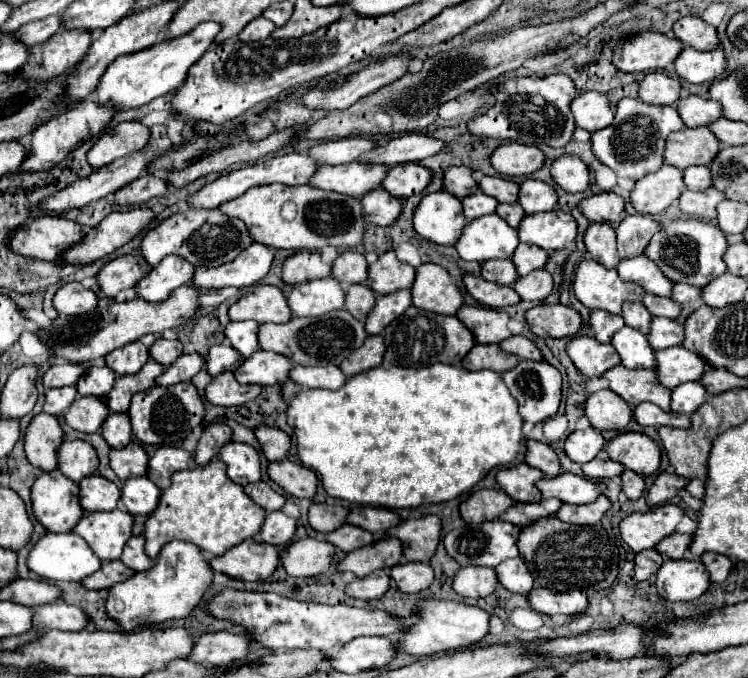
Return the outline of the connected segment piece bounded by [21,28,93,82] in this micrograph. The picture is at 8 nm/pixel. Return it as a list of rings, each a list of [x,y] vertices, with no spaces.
[[[61,28],[55,36],[51,36],[43,50],[43,62],[37,70],[37,62],[27,62],[21,74],[29,80],[51,80],[55,76],[63,76],[65,72],[75,70],[79,60],[83,60],[87,48],[93,42],[93,34],[87,30],[65,30]]]

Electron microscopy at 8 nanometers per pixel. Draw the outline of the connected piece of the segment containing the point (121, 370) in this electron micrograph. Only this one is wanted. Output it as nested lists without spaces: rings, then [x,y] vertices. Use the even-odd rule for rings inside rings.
[[[131,342],[131,344],[117,348],[117,350],[113,350],[111,354],[105,356],[107,366],[117,376],[137,374],[147,360],[149,360],[149,352],[147,352],[147,346],[143,346],[141,342]]]

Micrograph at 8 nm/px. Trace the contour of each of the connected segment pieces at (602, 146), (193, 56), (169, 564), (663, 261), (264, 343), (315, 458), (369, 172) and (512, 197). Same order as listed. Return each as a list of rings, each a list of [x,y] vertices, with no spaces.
[[[621,98],[617,102],[615,120],[591,134],[591,148],[599,162],[609,166],[617,176],[639,180],[647,172],[655,172],[663,164],[665,140],[671,132],[685,128],[673,106],[649,106],[635,98]]]
[[[203,22],[195,26],[191,32],[187,32],[185,36],[157,42],[151,48],[145,48],[143,52],[135,52],[131,56],[121,56],[107,68],[107,72],[101,76],[97,84],[95,92],[97,92],[99,104],[105,104],[111,100],[119,110],[127,110],[127,108],[143,106],[163,94],[175,92],[175,88],[179,88],[183,80],[187,80],[189,68],[215,44],[215,36],[219,30],[221,30],[221,24]]]
[[[173,540],[165,544],[149,570],[133,574],[129,580],[123,580],[109,588],[109,596],[105,602],[105,612],[113,618],[123,630],[135,630],[139,626],[147,626],[153,622],[167,622],[185,618],[193,606],[201,602],[203,592],[211,584],[213,570],[201,550],[195,544]]]
[[[679,218],[669,220],[661,226],[661,230],[647,244],[645,256],[653,260],[671,282],[685,282],[703,288],[713,278],[727,272],[723,264],[725,250],[727,250],[725,234],[715,224],[707,224],[695,218]]]
[[[335,310],[321,318],[291,318],[283,324],[263,324],[259,326],[259,346],[263,350],[271,350],[287,356],[295,364],[301,366],[317,366],[317,364],[341,364],[353,350],[357,350],[367,332],[363,322],[355,320],[347,310]]]
[[[435,362],[427,368],[417,368],[417,370],[381,364],[373,370],[355,374],[339,390],[301,390],[287,406],[287,424],[293,428],[293,434],[297,438],[297,458],[301,460],[301,464],[305,464],[307,468],[315,470],[321,476],[323,488],[329,496],[341,498],[347,502],[355,502],[355,504],[389,508],[389,510],[417,508],[421,504],[437,504],[437,502],[445,502],[445,500],[451,500],[451,498],[457,498],[457,496],[469,492],[491,468],[513,462],[521,448],[521,442],[523,442],[523,434],[521,434],[523,420],[517,412],[517,402],[509,394],[507,386],[503,384],[499,374],[495,374],[491,370],[469,372],[461,366],[449,366],[449,364],[441,364],[441,362]]]
[[[351,162],[343,166],[319,166],[315,170],[315,176],[311,176],[307,184],[347,196],[361,196],[377,188],[385,172],[387,166],[361,164],[361,162]]]
[[[483,176],[479,180],[479,190],[493,196],[497,202],[515,202],[519,184],[503,176]]]

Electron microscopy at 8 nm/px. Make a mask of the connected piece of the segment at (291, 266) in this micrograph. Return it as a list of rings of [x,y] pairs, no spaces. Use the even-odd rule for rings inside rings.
[[[295,252],[285,258],[281,266],[281,280],[285,284],[299,284],[305,280],[325,278],[331,274],[331,266],[325,264],[319,252]]]

